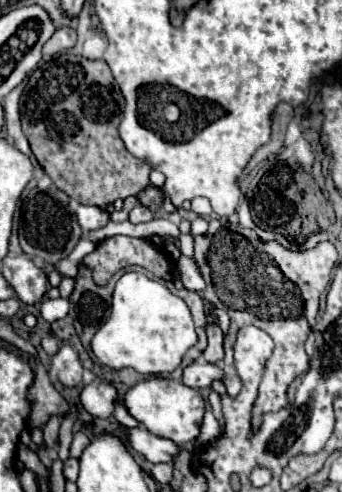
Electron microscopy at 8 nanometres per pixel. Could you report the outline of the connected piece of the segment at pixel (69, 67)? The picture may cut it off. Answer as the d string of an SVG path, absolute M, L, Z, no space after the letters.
M62 53L48 63L40 63L40 67L28 77L28 83L20 97L22 131L30 143L34 157L38 159L44 173L52 179L52 183L70 199L76 199L82 205L96 205L104 209L116 199L138 195L150 185L148 173L152 169L126 151L118 135L120 119L120 91L114 83L112 73L108 71L108 65L104 61L90 61L72 53Z

